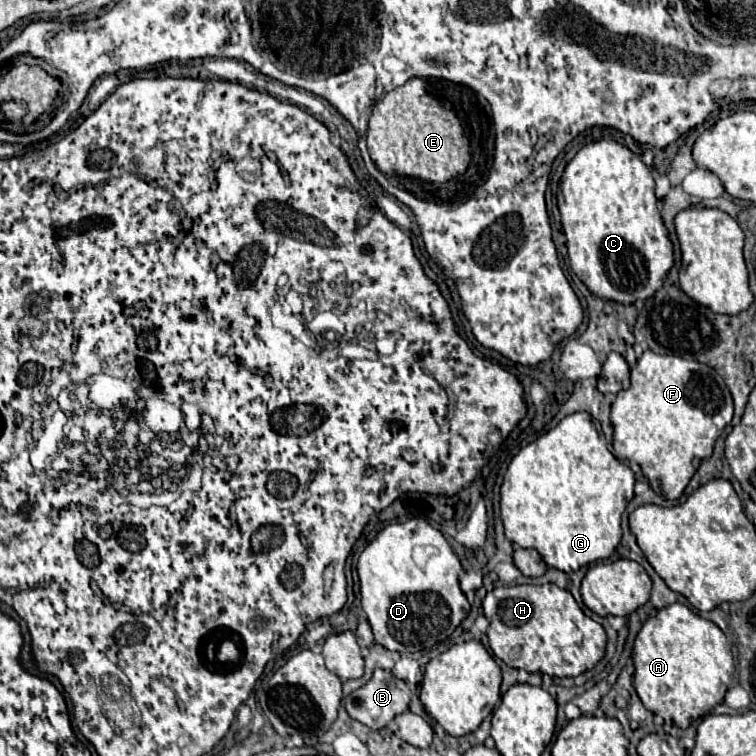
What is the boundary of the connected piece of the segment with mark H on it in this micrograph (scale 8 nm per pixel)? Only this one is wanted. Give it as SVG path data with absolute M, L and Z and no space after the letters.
M556 584L494 588L484 598L484 614L490 620L488 640L492 652L512 668L524 668L526 672L540 672L548 676L578 676L590 670L604 656L606 650L604 628L582 612L568 590L562 590Z

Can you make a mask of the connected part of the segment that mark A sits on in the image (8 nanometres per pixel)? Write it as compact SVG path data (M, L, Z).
M674 602L650 616L634 640L634 688L642 704L686 728L724 700L732 682L734 658L726 634L710 620Z

